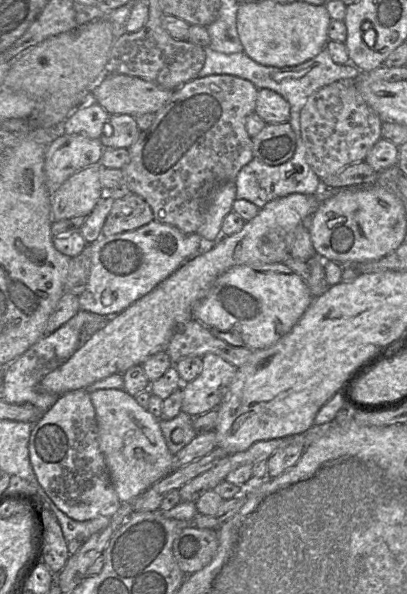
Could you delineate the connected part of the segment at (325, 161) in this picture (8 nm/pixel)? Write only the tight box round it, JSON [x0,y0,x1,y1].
[300,80,382,180]

